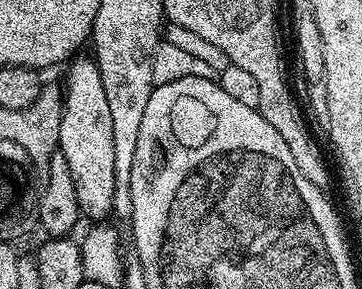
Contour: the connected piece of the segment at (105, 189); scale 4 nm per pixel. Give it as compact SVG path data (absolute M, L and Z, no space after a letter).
M73 58L68 61L69 73L63 83L64 108L59 126L59 151L71 166L71 178L75 181L75 198L79 198L81 215L87 221L105 220L113 216L115 198L115 146L111 131L111 110L107 106L107 93L103 90L103 78L99 78L99 66L92 58Z

